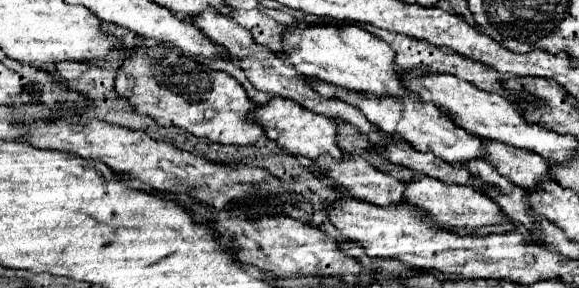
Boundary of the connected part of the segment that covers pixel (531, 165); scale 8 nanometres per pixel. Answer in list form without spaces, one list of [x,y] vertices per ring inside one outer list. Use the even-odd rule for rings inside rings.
[[[499,141],[485,143],[483,159],[487,159],[513,185],[519,185],[527,191],[537,187],[537,177],[547,175],[547,161],[541,155],[525,149],[515,149]]]

